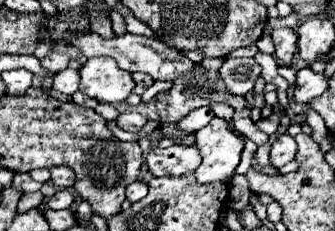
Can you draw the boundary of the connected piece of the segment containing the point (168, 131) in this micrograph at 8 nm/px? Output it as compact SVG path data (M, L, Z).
M198 66L198 70L190 70L186 76L178 76L174 80L174 86L170 88L170 94L158 94L156 96L158 114L164 118L164 124L162 124L164 136L184 136L184 132L178 132L174 128L174 124L182 116L186 116L190 110L200 108L200 106L208 106L212 102L224 102L232 108L238 108L242 104L242 96L228 96L218 72L214 72L214 70L200 70L200 66Z

